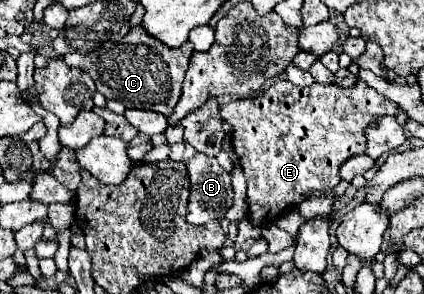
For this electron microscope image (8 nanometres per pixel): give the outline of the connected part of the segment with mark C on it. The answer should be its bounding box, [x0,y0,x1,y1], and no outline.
[64,26,192,116]

